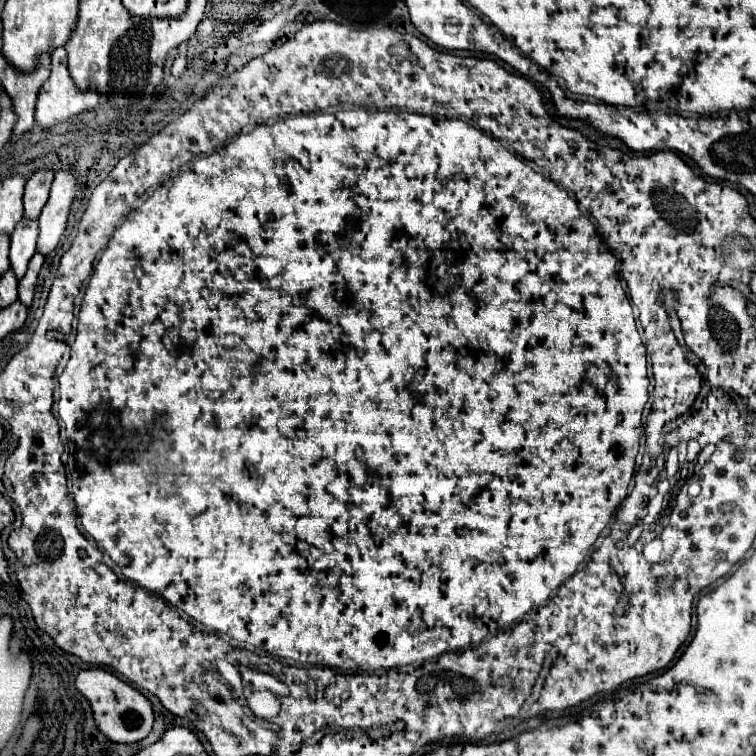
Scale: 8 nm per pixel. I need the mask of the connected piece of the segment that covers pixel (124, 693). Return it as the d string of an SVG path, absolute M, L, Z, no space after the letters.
M93 668L93 670L81 670L77 680L75 680L77 690L91 702L93 708L93 718L99 726L99 730L113 742L139 742L147 738L153 726L153 708L151 702L133 686L127 682L119 680L115 674L103 670L103 668Z

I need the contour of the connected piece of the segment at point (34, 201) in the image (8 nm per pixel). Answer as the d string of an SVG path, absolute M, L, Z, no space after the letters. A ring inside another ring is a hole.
M39 168L35 170L25 186L23 204L25 204L25 218L37 220L45 202L49 200L49 188L53 182L53 170L51 168Z

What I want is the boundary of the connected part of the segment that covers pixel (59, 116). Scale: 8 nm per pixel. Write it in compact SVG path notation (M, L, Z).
M59 48L51 54L51 76L41 86L35 122L39 126L55 126L81 112L87 112L99 104L97 90L79 90L67 72L67 52Z

